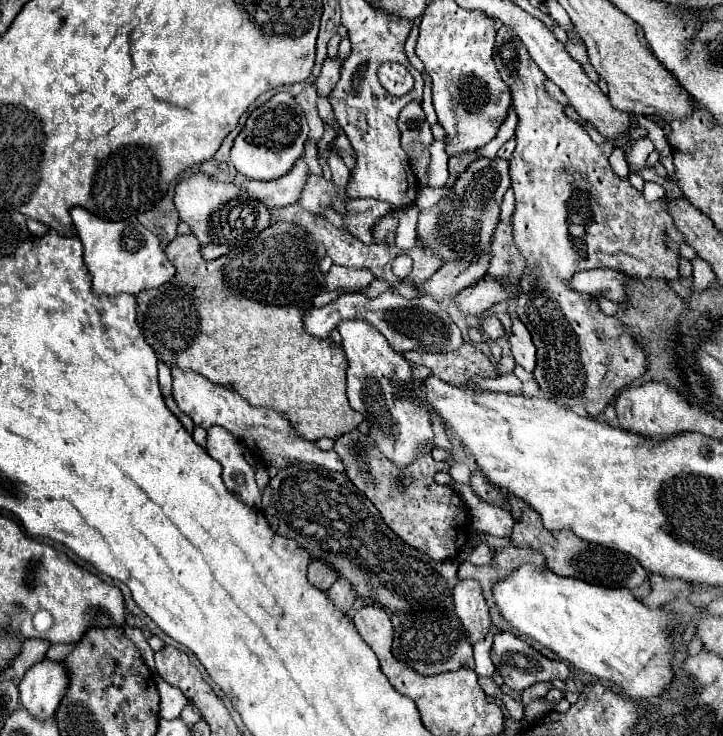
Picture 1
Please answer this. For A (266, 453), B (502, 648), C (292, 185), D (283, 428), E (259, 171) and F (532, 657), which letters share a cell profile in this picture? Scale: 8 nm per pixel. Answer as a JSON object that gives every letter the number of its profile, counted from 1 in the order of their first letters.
{"A":1,"B":2,"C":3,"D":1,"E":4,"F":2}

